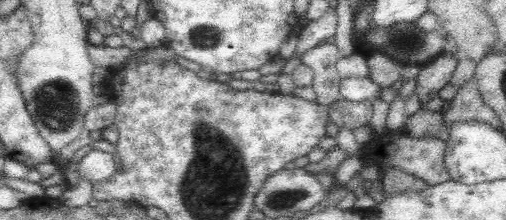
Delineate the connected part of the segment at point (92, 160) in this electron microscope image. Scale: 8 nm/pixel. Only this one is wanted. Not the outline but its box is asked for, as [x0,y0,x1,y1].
[68,149,118,184]

